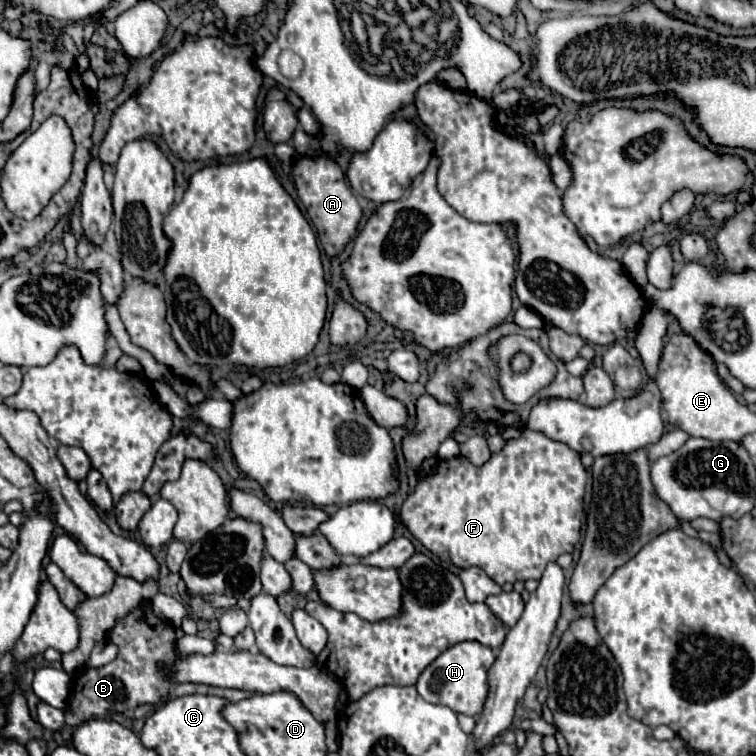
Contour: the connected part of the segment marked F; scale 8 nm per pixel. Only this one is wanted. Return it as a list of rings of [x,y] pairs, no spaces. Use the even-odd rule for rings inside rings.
[[[524,430],[524,434],[522,434],[520,438],[508,440],[508,442],[504,444],[504,448],[502,448],[500,452],[492,454],[492,458],[490,458],[484,466],[480,466],[480,468],[476,468],[474,464],[470,464],[470,462],[468,462],[466,458],[462,458],[462,456],[456,456],[456,458],[450,458],[450,460],[440,460],[440,462],[436,464],[434,472],[432,472],[430,476],[426,476],[426,478],[420,478],[420,482],[418,482],[416,488],[414,488],[414,492],[404,500],[400,518],[402,518],[402,522],[408,526],[408,530],[410,530],[430,552],[434,552],[434,554],[436,554],[440,560],[444,560],[444,562],[452,562],[452,564],[458,566],[458,568],[478,566],[478,568],[482,568],[482,570],[484,570],[494,582],[498,582],[498,584],[504,584],[504,582],[514,584],[516,580],[526,582],[526,580],[530,580],[530,578],[540,580],[540,576],[542,576],[546,564],[548,564],[548,562],[556,562],[556,558],[558,558],[560,554],[574,552],[574,546],[576,546],[576,542],[580,540],[582,510],[584,510],[584,508],[582,508],[582,506],[584,506],[582,502],[584,502],[586,476],[588,476],[588,474],[586,474],[586,468],[582,466],[580,454],[578,454],[576,450],[568,448],[568,446],[562,444],[562,442],[550,440],[550,438],[544,436],[542,432]]]

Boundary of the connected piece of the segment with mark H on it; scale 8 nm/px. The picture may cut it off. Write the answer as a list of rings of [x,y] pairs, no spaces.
[[[460,642],[450,646],[450,650],[442,652],[418,678],[416,690],[430,704],[442,704],[452,708],[454,712],[462,712],[466,716],[478,716],[482,712],[484,698],[488,694],[486,672],[496,660],[494,652],[480,642]]]

